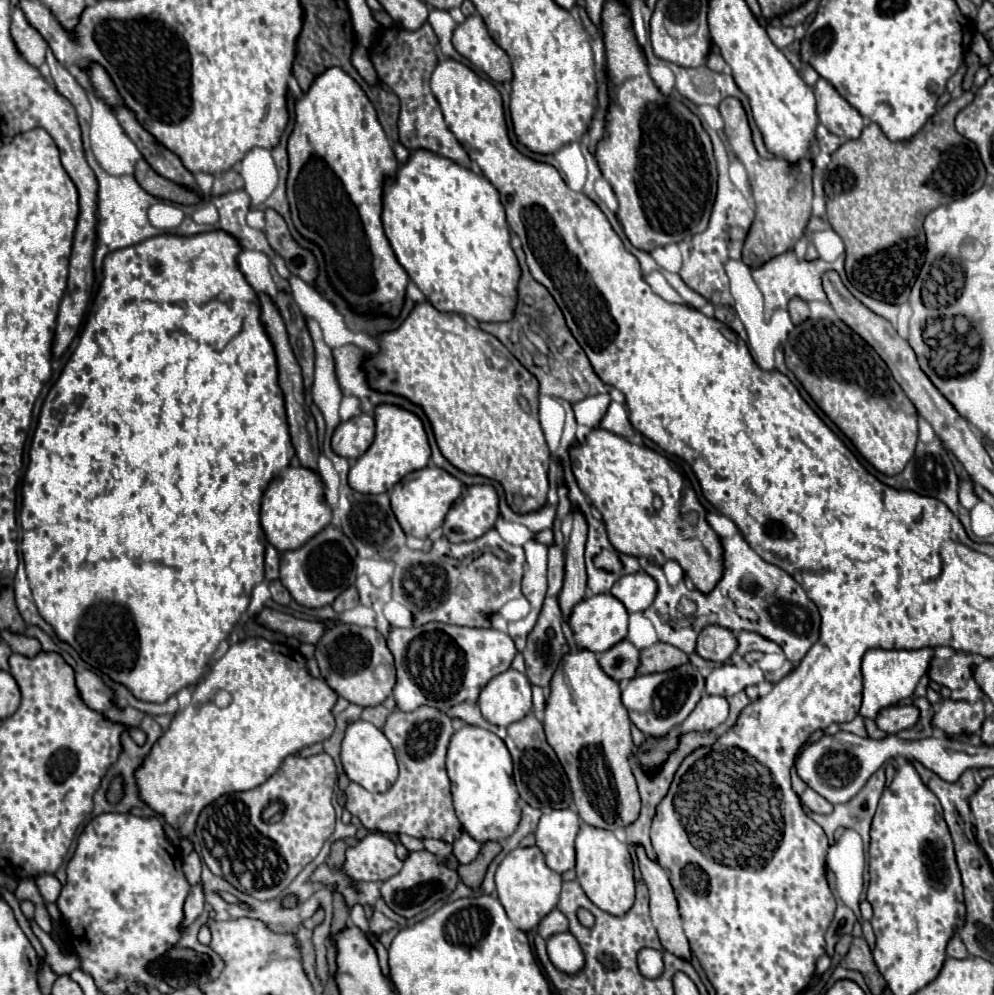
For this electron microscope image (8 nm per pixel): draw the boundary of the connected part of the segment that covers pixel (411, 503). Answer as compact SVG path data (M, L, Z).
M428 465L416 473L412 473L412 479L406 483L398 483L390 491L390 505L392 511L406 535L414 535L420 539L426 539L432 529L440 527L444 521L444 515L448 513L450 505L458 499L462 493L462 483L446 473L444 469L438 469L434 465Z

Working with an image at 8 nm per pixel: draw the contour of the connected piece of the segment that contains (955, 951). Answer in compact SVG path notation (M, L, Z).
M954 935L954 937L950 939L950 943L948 943L948 947L946 947L946 953L948 953L948 957L954 957L954 959L966 959L966 957L968 957L968 951L966 951L966 947L964 947L964 943L960 941L958 935Z

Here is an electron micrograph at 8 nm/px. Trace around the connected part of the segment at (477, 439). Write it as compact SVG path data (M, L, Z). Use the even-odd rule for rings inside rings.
M428 301L422 305L416 305L414 311L410 313L410 317L398 327L398 331L392 333L384 333L380 339L382 351L378 355L374 355L372 359L368 359L364 363L364 369L368 373L368 383L372 389L378 391L390 391L390 393L398 393L404 395L406 399L410 399L412 403L418 403L424 413L428 415L434 435L436 435L436 443L442 451L442 455L460 471L468 473L468 475L482 475L488 479L498 481L504 487L506 493L506 501L510 505L510 509L514 513L532 513L538 511L540 507L546 505L546 495L548 495L548 467L550 467L550 449L546 445L542 427L540 427L540 419L538 419L538 379L516 359L512 357L512 353L490 333L482 331L478 321L467 315L456 315L456 313L440 313L436 311Z

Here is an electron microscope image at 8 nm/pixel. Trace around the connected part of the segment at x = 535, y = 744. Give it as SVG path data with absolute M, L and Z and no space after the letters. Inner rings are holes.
M526 715L524 719L512 723L508 727L508 737L504 741L514 759L514 781L516 781L518 793L530 807L536 807L542 813L546 813L552 809L564 809L572 805L572 795L570 795L566 773L560 761L558 761L558 771L556 771L556 753L548 745L544 727L534 715Z

